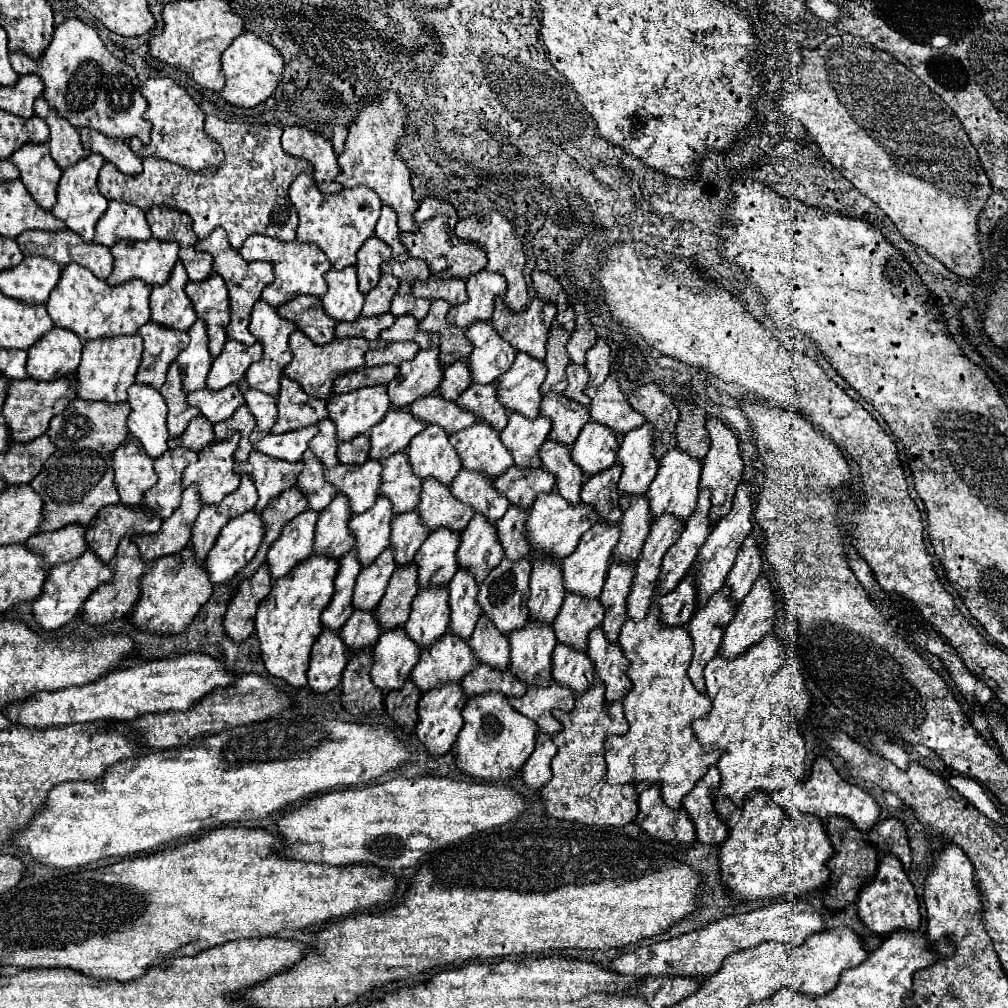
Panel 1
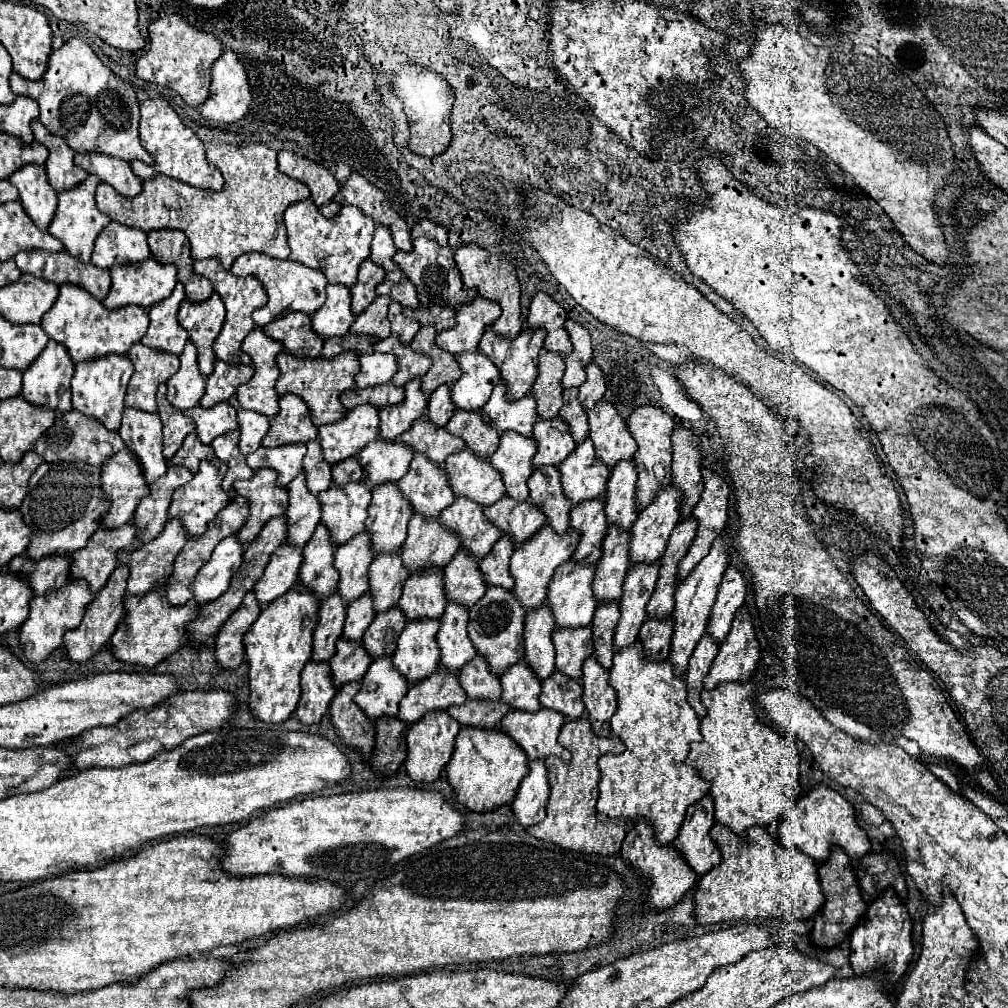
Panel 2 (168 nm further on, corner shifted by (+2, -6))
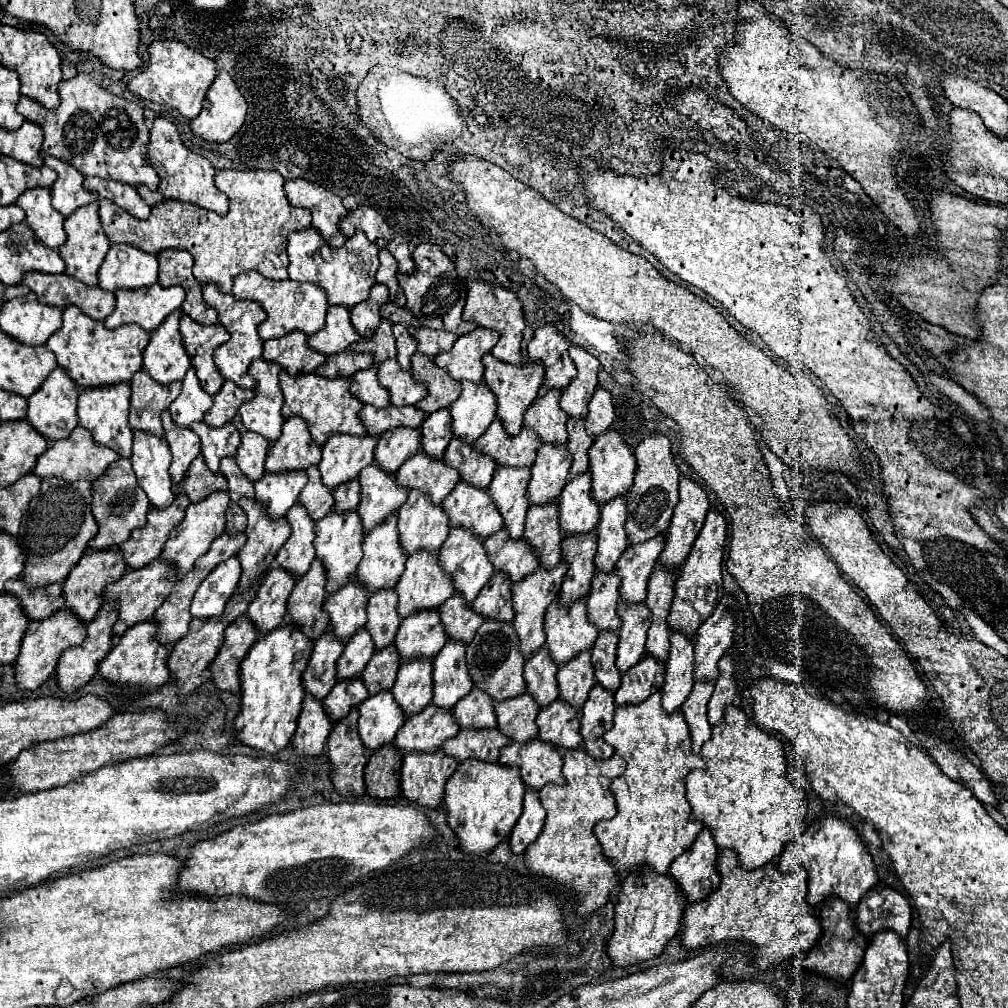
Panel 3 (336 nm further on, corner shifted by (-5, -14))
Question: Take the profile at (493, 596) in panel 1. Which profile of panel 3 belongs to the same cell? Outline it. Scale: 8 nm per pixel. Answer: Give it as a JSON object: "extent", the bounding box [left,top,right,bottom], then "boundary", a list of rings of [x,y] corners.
{"extent":[467,620,525,702],"boundary":[[[487,620],[479,626],[473,642],[467,644],[467,666],[469,674],[477,688],[485,690],[495,702],[513,698],[525,692],[525,678],[523,678],[523,664],[521,648],[517,642],[517,632],[513,630],[511,622],[493,622]]]}

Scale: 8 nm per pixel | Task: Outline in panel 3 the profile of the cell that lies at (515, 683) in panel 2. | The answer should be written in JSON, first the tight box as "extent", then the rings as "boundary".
{"extent":[495,694,541,742],"boundary":[[[519,694],[517,698],[507,698],[505,702],[495,704],[497,712],[497,726],[507,734],[511,740],[527,742],[537,738],[537,714],[541,706],[533,700],[533,696]]]}

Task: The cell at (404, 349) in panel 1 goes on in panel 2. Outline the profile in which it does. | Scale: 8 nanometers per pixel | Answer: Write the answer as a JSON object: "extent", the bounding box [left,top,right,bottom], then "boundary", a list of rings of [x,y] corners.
{"extent":[356,354,398,388],"boundary":[[[364,354],[360,360],[360,372],[356,374],[356,386],[358,388],[374,388],[378,384],[386,384],[392,380],[394,370],[398,368],[398,362],[394,362],[394,356],[390,354]]]}

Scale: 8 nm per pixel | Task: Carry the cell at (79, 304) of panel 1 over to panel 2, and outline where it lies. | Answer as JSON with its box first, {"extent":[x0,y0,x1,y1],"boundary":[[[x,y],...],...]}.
{"extent":[42,286,148,362],"boundary":[[[60,286],[60,296],[50,308],[42,322],[42,330],[62,344],[72,362],[84,362],[84,360],[96,360],[110,354],[126,354],[134,342],[140,342],[140,338],[148,330],[148,314],[146,310],[138,310],[138,306],[128,306],[128,310],[112,310],[108,312],[96,298],[90,298],[86,290],[78,290],[78,286]]]}

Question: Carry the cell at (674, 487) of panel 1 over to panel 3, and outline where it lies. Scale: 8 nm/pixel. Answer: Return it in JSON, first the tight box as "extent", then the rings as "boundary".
{"extent":[617,534,665,602],"boundary":[[[657,534],[649,542],[631,544],[621,560],[617,562],[617,572],[621,576],[621,598],[625,602],[641,602],[647,594],[649,576],[665,548],[665,534]]]}

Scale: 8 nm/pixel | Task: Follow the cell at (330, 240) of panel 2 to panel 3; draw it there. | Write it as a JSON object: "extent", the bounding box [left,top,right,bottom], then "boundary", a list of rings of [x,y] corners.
{"extent":[289,226,379,308],"boundary":[[[313,226],[305,230],[295,230],[289,232],[289,278],[299,280],[299,282],[313,282],[321,288],[325,288],[329,304],[343,304],[353,308],[355,304],[363,302],[369,296],[369,288],[375,284],[375,272],[379,268],[379,258],[377,258],[377,246],[367,240],[367,236],[359,230],[355,232],[345,246],[341,248],[331,248]]]}

